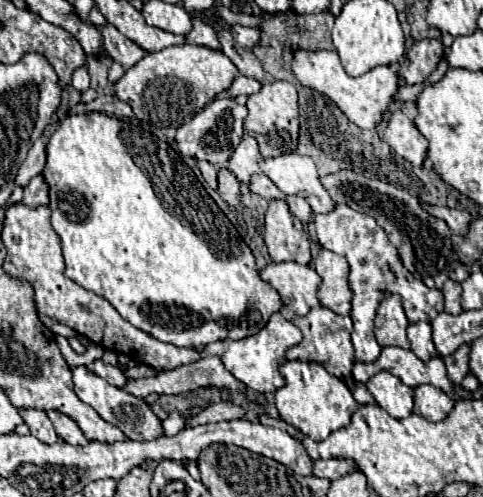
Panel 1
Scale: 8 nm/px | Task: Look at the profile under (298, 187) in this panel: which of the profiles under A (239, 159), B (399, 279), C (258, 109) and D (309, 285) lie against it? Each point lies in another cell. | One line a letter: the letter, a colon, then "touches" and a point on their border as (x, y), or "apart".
A: touches (259, 165)
B: touches (326, 211)
C: touches (278, 155)
D: apart

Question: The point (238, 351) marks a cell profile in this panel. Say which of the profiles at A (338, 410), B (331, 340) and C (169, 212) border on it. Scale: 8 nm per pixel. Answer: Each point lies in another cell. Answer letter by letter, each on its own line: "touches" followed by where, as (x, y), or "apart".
A: touches (281, 375)
B: touches (294, 343)
C: touches (254, 333)

